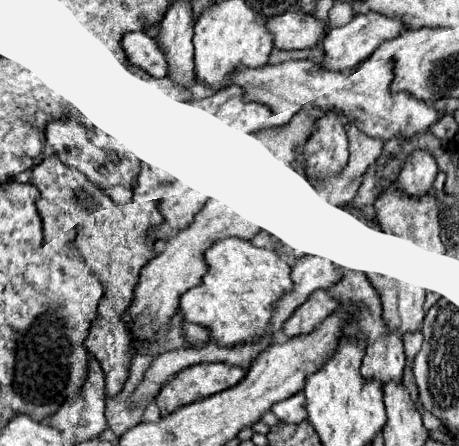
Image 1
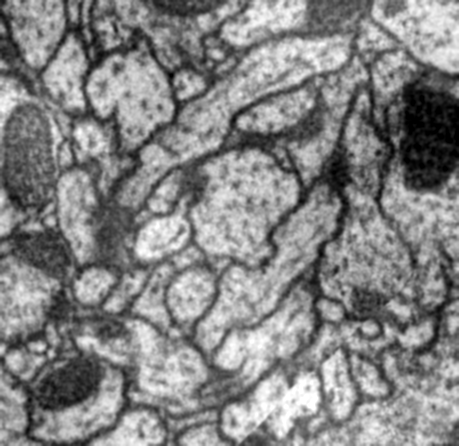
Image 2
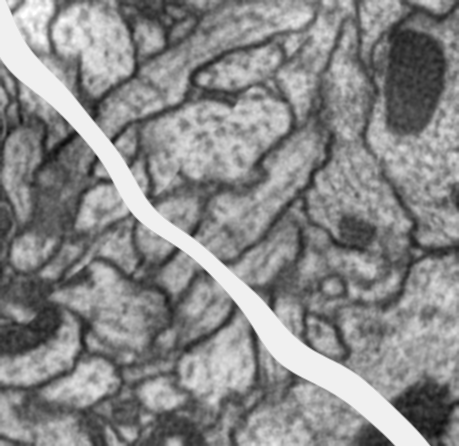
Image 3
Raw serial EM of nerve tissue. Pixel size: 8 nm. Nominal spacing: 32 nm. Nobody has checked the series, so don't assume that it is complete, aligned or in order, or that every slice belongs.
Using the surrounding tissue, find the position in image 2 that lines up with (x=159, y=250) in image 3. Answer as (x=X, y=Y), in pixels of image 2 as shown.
(x=191, y=309)

